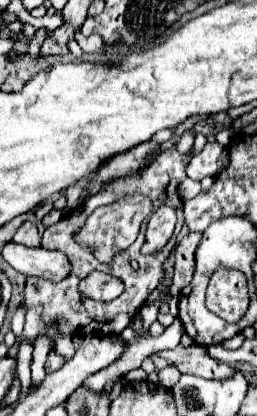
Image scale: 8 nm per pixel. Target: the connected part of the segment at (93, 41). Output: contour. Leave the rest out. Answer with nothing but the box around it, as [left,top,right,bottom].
[75,30,103,52]

